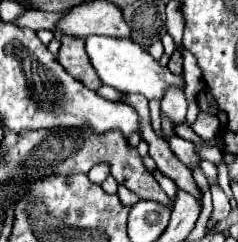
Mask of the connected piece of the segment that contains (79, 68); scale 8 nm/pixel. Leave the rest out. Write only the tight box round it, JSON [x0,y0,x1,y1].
[58,36,102,90]

